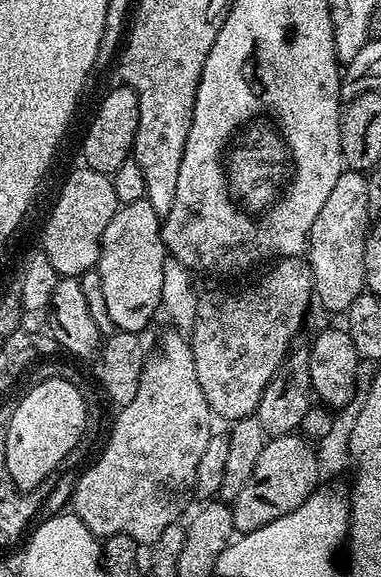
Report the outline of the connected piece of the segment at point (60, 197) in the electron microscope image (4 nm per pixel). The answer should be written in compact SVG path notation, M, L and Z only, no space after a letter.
M70 169L64 175L40 231L40 249L44 250L47 260L51 260L58 275L67 278L77 278L96 267L101 255L101 237L119 208L110 175L80 169Z

